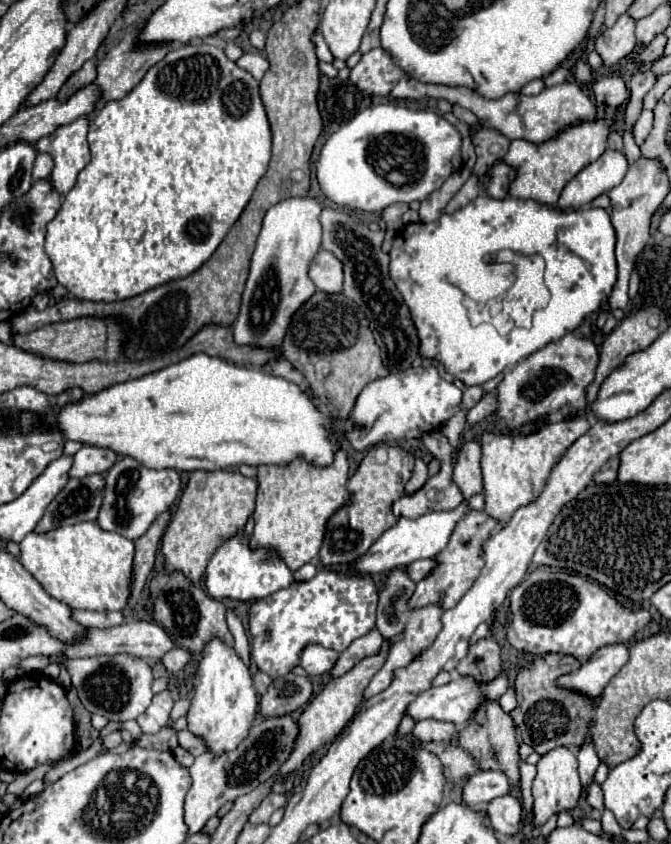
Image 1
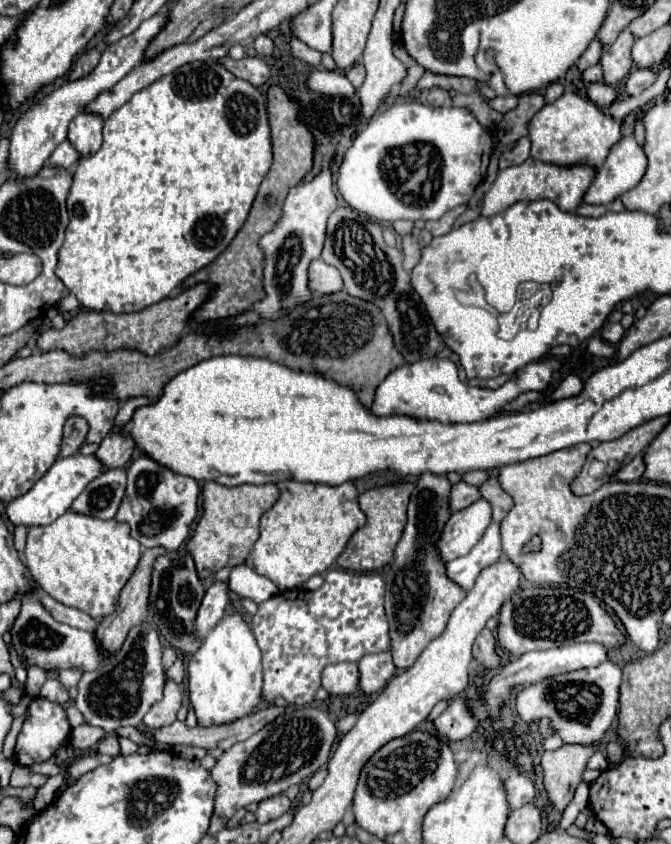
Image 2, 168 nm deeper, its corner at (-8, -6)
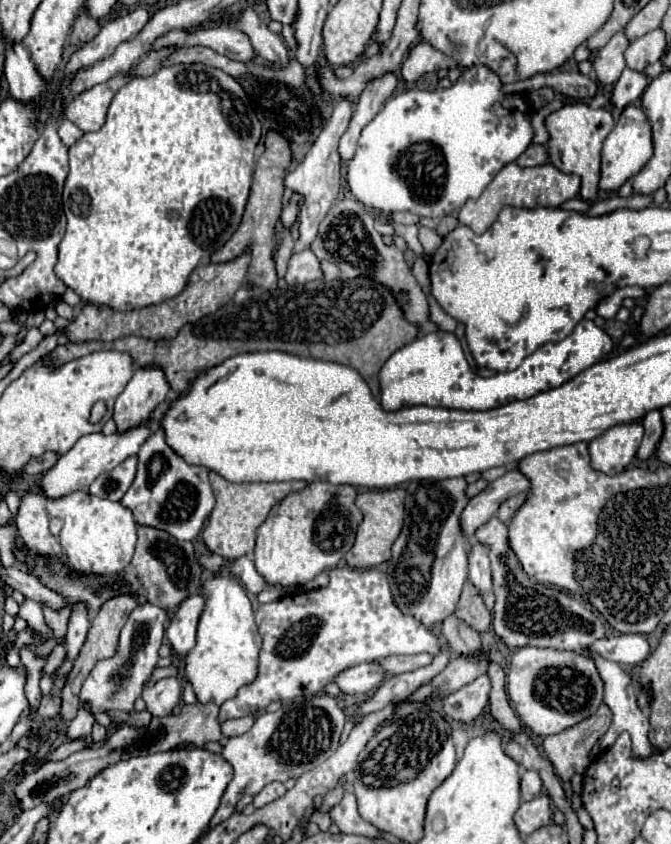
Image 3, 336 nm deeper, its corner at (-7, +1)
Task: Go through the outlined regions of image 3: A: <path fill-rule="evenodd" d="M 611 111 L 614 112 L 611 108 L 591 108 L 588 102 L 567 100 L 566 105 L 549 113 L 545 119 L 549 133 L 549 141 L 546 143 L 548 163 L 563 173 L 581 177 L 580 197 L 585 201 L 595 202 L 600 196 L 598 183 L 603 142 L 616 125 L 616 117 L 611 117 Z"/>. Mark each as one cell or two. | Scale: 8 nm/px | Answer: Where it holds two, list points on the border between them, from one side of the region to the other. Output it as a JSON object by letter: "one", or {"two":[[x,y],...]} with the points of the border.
{"A":"one"}

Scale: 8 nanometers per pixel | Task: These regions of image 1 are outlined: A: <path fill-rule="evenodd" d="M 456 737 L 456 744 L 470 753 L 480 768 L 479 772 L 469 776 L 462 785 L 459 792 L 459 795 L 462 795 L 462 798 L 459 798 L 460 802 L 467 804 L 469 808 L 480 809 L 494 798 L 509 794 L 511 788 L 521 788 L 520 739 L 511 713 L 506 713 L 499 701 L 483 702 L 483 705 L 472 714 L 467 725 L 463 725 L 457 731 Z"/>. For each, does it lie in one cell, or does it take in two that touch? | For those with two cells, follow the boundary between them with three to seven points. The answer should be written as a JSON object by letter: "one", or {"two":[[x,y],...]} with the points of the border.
{"A":{"two":[[480,771],[483,769],[501,771],[511,787]]}}

